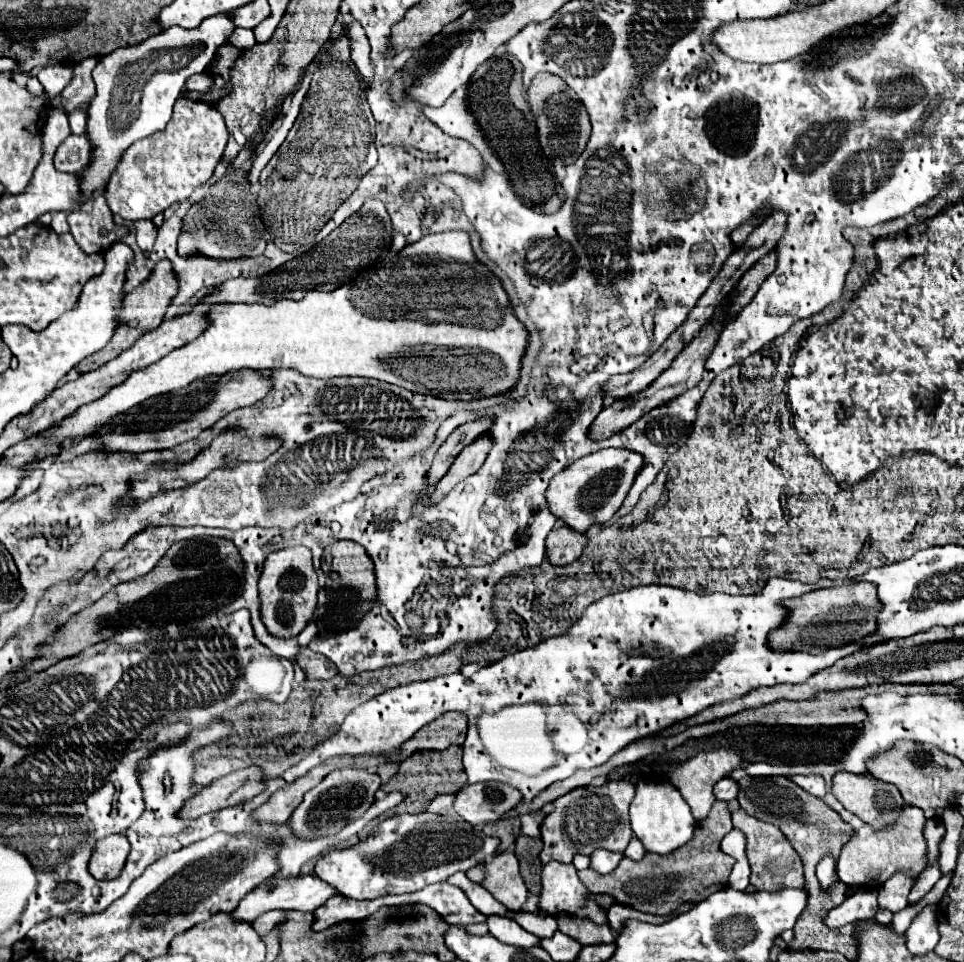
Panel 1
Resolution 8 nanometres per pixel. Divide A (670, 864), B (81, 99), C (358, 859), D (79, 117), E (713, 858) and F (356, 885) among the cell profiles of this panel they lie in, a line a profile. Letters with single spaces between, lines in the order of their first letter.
A E
B
C F
D

